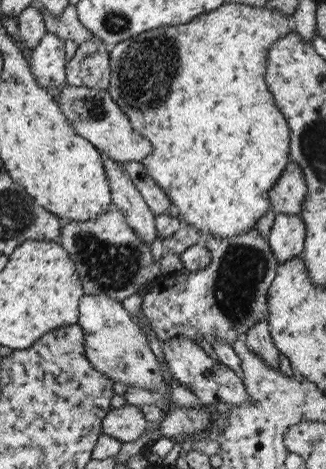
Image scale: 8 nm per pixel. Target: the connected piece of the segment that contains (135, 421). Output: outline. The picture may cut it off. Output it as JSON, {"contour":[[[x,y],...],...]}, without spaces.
{"contour":[[[123,405],[107,411],[101,421],[100,432],[121,443],[126,443],[138,439],[145,431],[147,424],[139,408],[133,405]]]}

